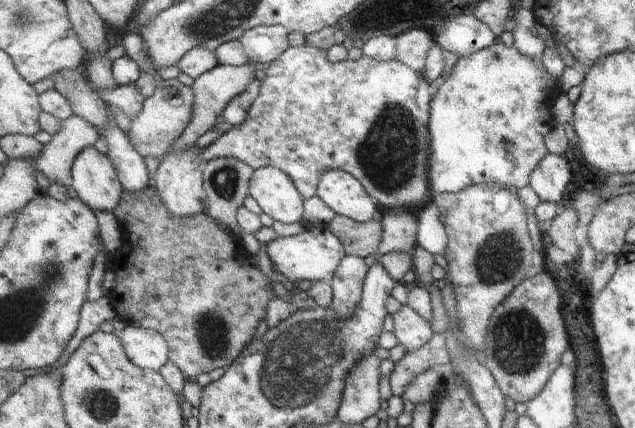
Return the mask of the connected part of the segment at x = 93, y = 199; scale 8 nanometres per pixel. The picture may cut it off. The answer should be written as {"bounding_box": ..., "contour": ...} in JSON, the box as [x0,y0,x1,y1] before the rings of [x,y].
{"bounding_box":[71,147,124,213],"contour":[[[92,147],[85,149],[76,158],[71,174],[73,181],[71,187],[77,193],[79,200],[82,200],[93,212],[113,213],[121,204],[124,191],[115,169],[106,155],[99,154]]]}

